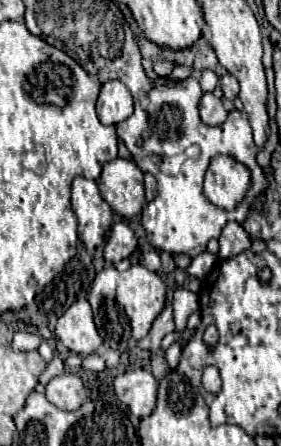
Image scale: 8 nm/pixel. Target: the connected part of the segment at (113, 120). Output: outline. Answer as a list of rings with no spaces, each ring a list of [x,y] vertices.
[[[108,80],[102,84],[98,104],[96,104],[96,114],[102,124],[118,124],[126,120],[134,112],[132,96],[128,88],[120,80]]]

